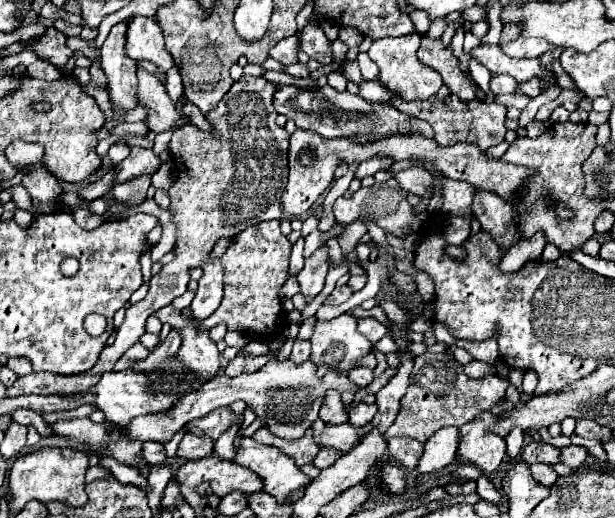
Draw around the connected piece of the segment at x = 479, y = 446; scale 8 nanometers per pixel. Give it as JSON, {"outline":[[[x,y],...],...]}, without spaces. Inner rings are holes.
{"outline":[[[482,412],[472,422],[458,428],[460,448],[456,450],[456,462],[474,464],[484,474],[492,474],[500,466],[506,454],[506,442],[504,438],[486,432],[494,420],[496,416],[492,412]]]}

